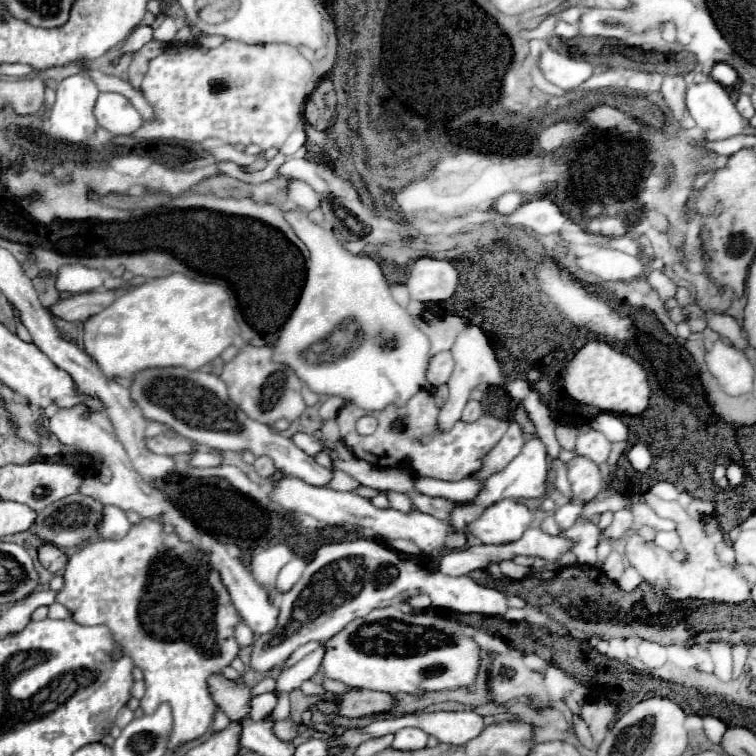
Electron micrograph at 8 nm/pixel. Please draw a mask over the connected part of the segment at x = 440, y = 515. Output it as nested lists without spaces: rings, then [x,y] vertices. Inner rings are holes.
[[[417,491],[411,495],[411,501],[419,511],[429,513],[429,515],[433,515],[433,517],[440,520],[449,519],[450,511],[461,505],[461,503],[449,501],[449,499],[429,497],[429,495],[423,495],[423,493],[417,493]]]

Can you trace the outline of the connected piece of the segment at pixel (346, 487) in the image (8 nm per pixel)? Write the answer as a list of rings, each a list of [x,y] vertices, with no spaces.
[[[333,471],[333,477],[327,483],[327,487],[335,489],[335,491],[351,491],[351,489],[359,487],[359,483],[353,477],[349,477],[347,473],[343,473],[343,471]]]

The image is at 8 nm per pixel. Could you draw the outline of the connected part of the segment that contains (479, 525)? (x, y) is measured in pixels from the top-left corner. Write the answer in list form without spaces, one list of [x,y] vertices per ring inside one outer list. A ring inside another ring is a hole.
[[[503,499],[499,503],[489,505],[465,529],[469,535],[481,539],[481,543],[507,543],[519,539],[521,533],[529,529],[531,521],[533,513],[525,505]]]

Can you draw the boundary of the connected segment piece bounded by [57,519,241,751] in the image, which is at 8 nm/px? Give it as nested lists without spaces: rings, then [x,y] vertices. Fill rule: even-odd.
[[[143,519],[143,523],[133,525],[133,529],[129,531],[129,535],[123,537],[123,539],[119,539],[119,541],[105,541],[105,539],[103,539],[103,541],[85,545],[85,547],[79,549],[73,557],[69,557],[67,567],[65,567],[65,575],[63,575],[65,585],[63,585],[63,589],[59,591],[57,601],[63,603],[63,605],[73,613],[73,621],[83,623],[83,625],[101,625],[101,623],[103,623],[103,625],[107,625],[107,627],[111,629],[111,633],[115,635],[115,639],[121,643],[123,649],[125,649],[125,645],[127,645],[127,651],[129,651],[133,663],[135,663],[135,665],[143,671],[143,675],[145,675],[145,685],[147,685],[147,689],[145,689],[145,695],[143,695],[143,699],[141,699],[141,709],[143,709],[147,715],[149,715],[149,713],[155,713],[161,703],[169,703],[171,709],[173,709],[173,729],[171,729],[169,739],[167,739],[167,749],[169,749],[169,751],[175,751],[175,749],[181,747],[183,743],[201,739],[201,737],[207,733],[209,725],[213,723],[213,715],[215,715],[215,709],[217,709],[217,707],[215,707],[215,703],[211,703],[211,697],[207,695],[205,679],[207,679],[207,675],[217,673],[217,671],[221,671],[225,665],[229,665],[229,663],[233,661],[233,657],[237,655],[239,647],[237,647],[237,641],[235,641],[235,637],[233,637],[233,627],[241,621],[241,617],[239,617],[239,613],[235,611],[235,607],[233,607],[233,603],[231,603],[231,599],[229,599],[229,595],[227,595],[227,589],[223,587],[223,583],[219,583],[217,571],[211,571],[211,567],[197,555],[197,551],[195,551],[189,543],[181,543],[179,537],[175,535],[175,529],[173,529],[173,527],[171,527],[171,529],[171,533],[165,533],[161,523]],[[177,629],[183,629],[183,639],[179,637]]]

